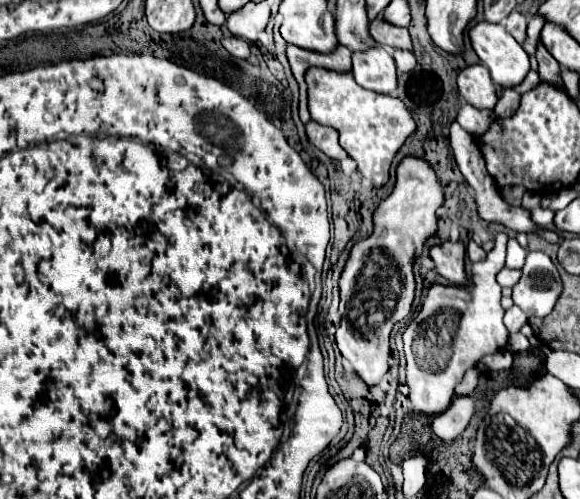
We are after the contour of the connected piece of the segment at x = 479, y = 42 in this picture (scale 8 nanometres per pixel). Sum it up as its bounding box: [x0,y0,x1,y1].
[470,21,530,85]

